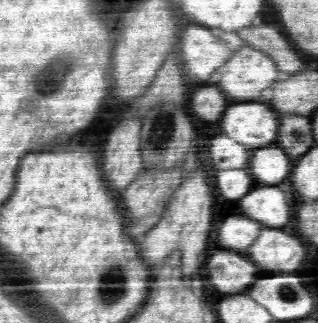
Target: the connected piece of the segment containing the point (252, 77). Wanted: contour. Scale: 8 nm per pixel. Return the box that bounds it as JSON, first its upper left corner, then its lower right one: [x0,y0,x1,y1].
[214,46,279,100]

